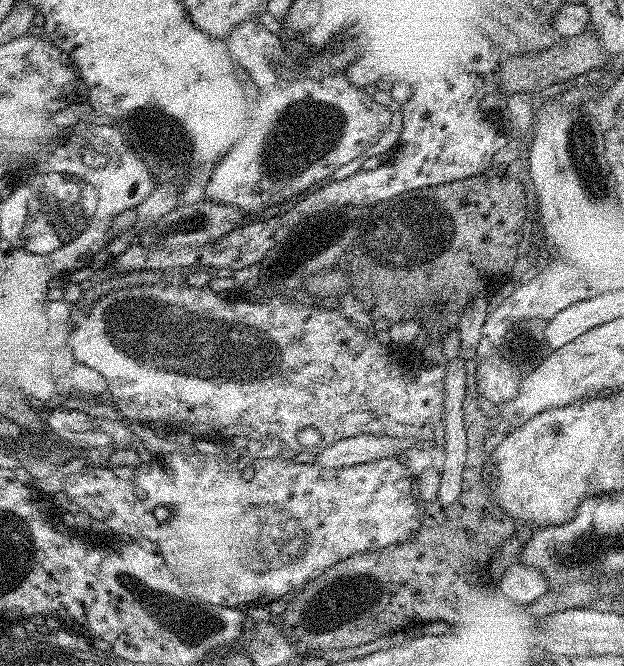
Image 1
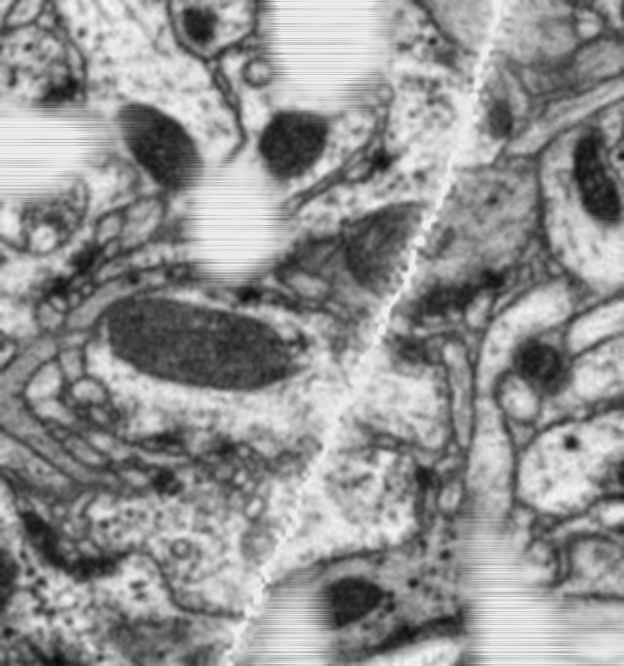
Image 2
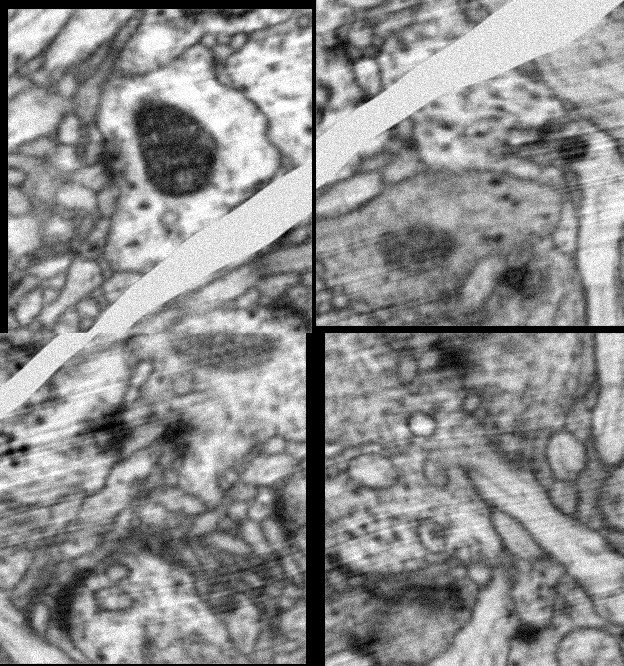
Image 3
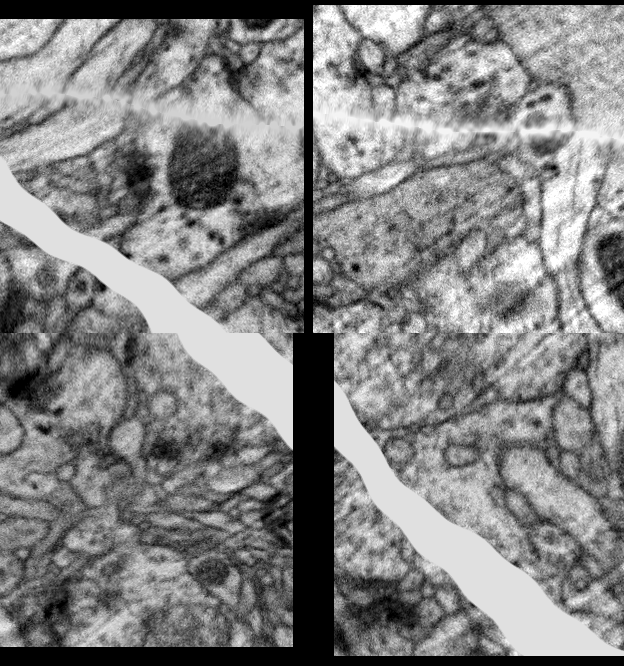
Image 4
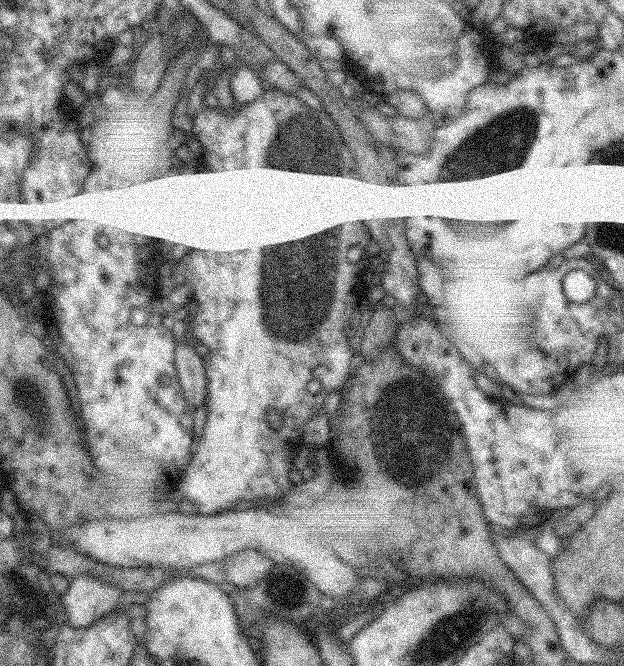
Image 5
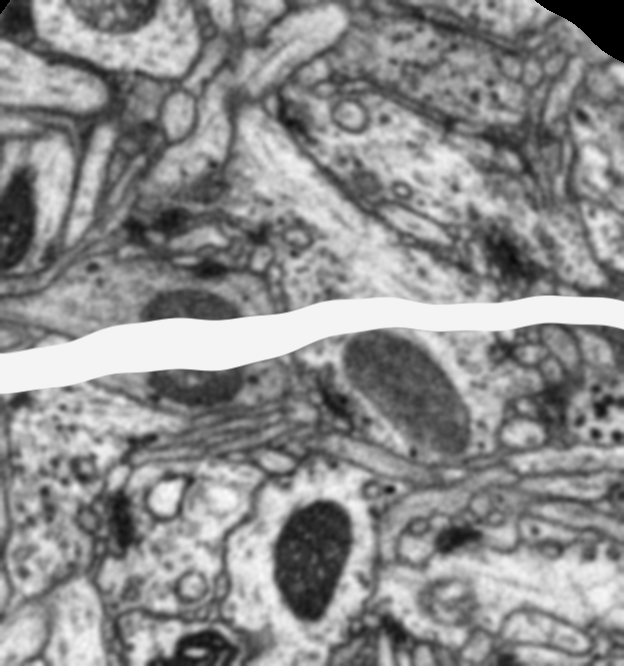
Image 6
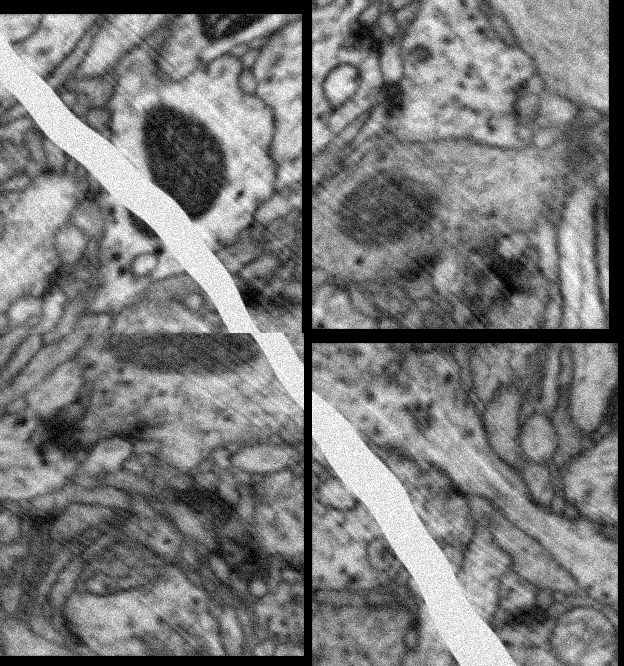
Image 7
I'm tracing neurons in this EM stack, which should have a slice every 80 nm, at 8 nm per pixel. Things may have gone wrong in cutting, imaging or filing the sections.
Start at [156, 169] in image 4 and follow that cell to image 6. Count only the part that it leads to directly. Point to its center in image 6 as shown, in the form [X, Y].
[299, 570]

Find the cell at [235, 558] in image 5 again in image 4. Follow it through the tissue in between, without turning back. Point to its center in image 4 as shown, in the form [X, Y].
[573, 427]

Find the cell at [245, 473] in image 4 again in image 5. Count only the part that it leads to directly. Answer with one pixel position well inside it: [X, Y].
[189, 365]

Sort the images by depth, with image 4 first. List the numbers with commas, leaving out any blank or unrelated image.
4, 3, 7, 6, 5, 2, 1

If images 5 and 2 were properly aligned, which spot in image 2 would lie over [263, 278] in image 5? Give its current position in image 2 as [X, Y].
[211, 385]

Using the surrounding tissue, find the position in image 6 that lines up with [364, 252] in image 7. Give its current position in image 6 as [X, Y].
[237, 305]

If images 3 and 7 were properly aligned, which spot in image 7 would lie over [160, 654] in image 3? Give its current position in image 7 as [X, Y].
[153, 633]

